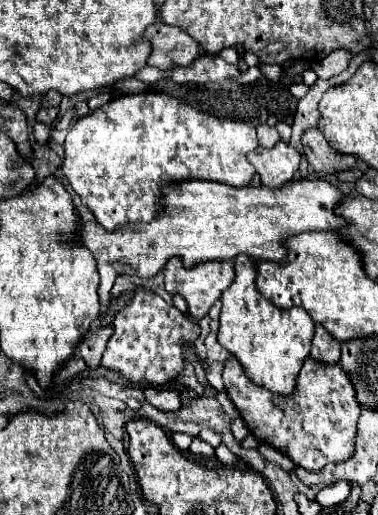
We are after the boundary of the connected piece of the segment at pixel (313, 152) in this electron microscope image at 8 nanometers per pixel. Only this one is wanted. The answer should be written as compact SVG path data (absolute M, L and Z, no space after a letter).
M309 130L303 136L303 148L305 148L307 162L311 164L311 168L319 176L351 170L351 168L355 168L355 162L357 162L355 156L343 156L343 154L335 152L327 144L327 140L325 140L325 136L321 132L311 132Z

